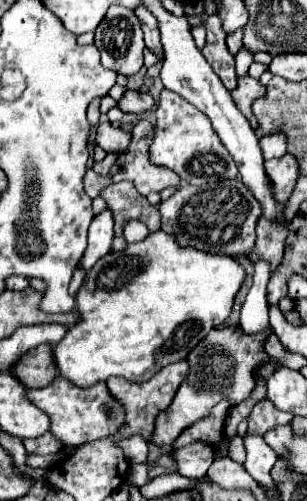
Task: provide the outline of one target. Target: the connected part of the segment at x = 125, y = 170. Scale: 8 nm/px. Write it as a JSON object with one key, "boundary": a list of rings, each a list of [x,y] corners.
{"boundary":[[[139,121],[139,123],[133,127],[133,143],[131,143],[131,147],[129,147],[129,153],[127,153],[127,155],[121,155],[121,157],[117,159],[117,165],[111,167],[109,175],[99,177],[93,169],[89,169],[89,171],[85,173],[85,189],[87,189],[87,195],[97,197],[103,187],[107,187],[107,185],[111,185],[111,183],[119,183],[119,181],[131,181],[131,183],[135,183],[135,187],[137,187],[137,191],[139,191],[141,195],[149,195],[149,193],[153,193],[153,191],[159,193],[159,191],[163,191],[163,189],[167,189],[167,187],[179,187],[181,179],[179,179],[179,175],[175,175],[175,171],[171,171],[171,169],[167,169],[167,167],[153,167],[153,163],[151,163],[151,159],[149,159],[149,147],[151,147],[151,139],[153,139],[153,137],[155,137],[153,123],[149,123],[149,121]]]}

